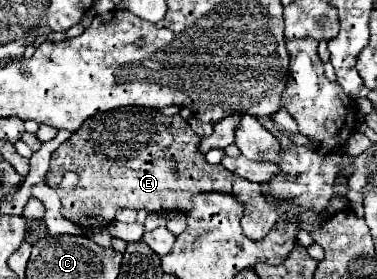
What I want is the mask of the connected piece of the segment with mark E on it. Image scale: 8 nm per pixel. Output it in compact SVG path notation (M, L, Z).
M123 107L107 113L99 113L95 117L89 117L65 143L59 145L59 149L51 155L51 169L47 171L45 183L49 187L59 187L65 171L75 171L79 175L79 183L75 185L73 193L61 195L61 215L69 221L73 221L79 227L101 227L103 223L111 223L115 217L115 209L119 207L131 207L135 211L145 209L147 213L171 213L181 211L185 215L191 213L191 199L199 193L211 193L211 191L223 191L233 193L237 201L243 203L243 231L251 239L263 239L271 227L277 223L277 219L285 211L293 211L295 203L291 199L271 203L271 199L261 191L259 183L247 181L221 165L211 165L205 161L205 157L199 151L199 135L189 127L181 115L167 117L157 109L139 109L139 107Z

